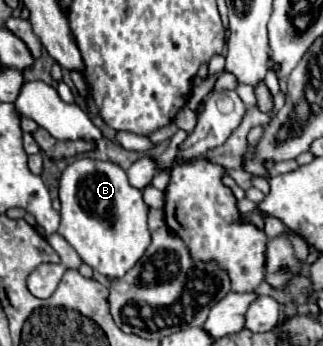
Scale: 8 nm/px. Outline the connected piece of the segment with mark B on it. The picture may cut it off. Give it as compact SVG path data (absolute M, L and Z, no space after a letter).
M81 158L69 164L59 182L61 226L59 234L77 250L81 260L107 278L125 276L151 244L147 210L141 190L135 190L125 170L113 162Z

